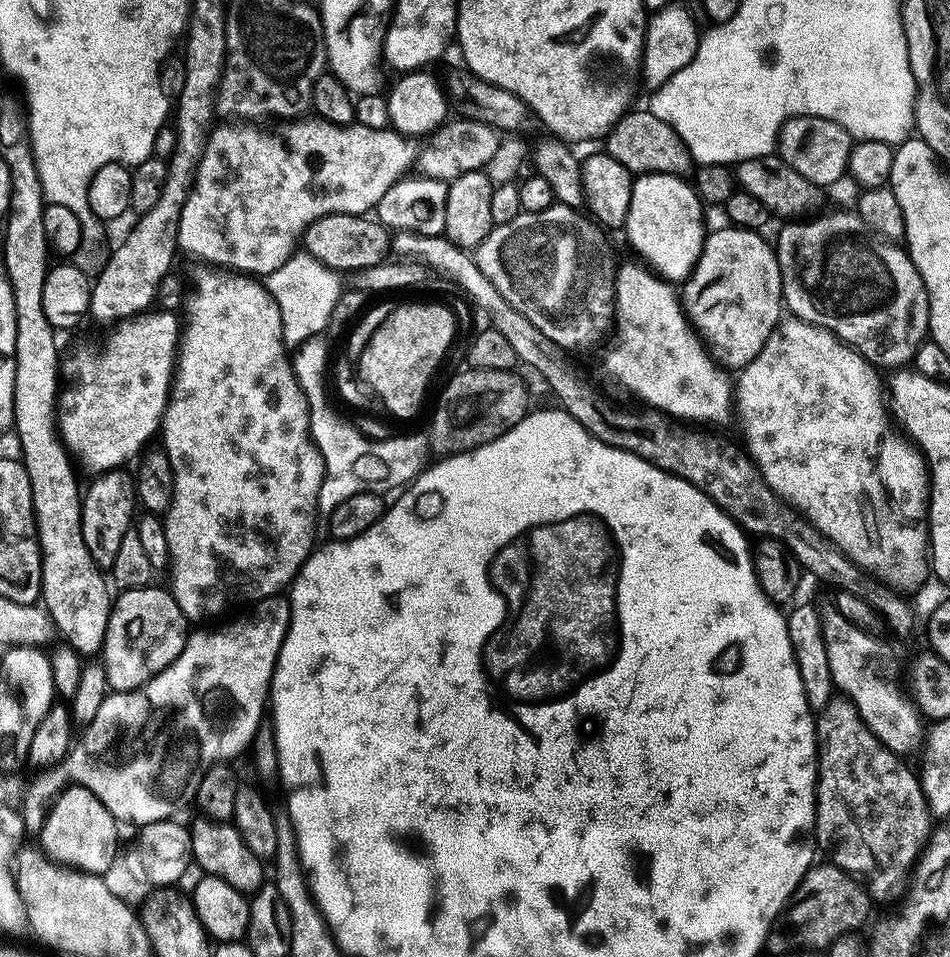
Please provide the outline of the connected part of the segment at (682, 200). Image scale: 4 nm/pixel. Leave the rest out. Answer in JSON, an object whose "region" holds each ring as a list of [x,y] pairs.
{"region":[[[649,172],[633,179],[630,210],[623,231],[639,259],[662,280],[683,282],[702,254],[706,235],[705,209],[695,187],[668,172]]]}

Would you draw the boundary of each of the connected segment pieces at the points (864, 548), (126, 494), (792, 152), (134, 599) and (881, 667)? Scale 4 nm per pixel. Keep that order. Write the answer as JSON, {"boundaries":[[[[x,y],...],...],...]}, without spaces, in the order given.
{"boundaries":[[[[784,318],[770,334],[766,346],[762,346],[758,358],[754,358],[754,362],[739,369],[738,379],[734,384],[734,412],[738,420],[740,416],[740,428],[744,431],[744,444],[748,447],[747,455],[751,463],[759,468],[760,476],[776,491],[777,496],[784,503],[791,504],[804,519],[809,520],[824,535],[831,547],[840,549],[869,577],[877,576],[884,583],[881,585],[897,593],[908,594],[906,592],[922,587],[924,579],[930,576],[930,545],[928,543],[930,473],[923,452],[912,443],[907,435],[899,431],[898,433],[892,432],[891,426],[888,425],[890,408],[886,403],[886,384],[882,376],[880,380],[879,374],[881,375],[861,352],[857,352],[855,348],[839,340],[835,332],[819,328],[817,324],[808,324],[799,318]]],[[[123,467],[113,468],[110,472],[102,472],[99,473],[95,477],[96,480],[92,485],[87,485],[86,493],[83,495],[82,503],[80,505],[80,513],[82,514],[82,534],[84,535],[84,545],[86,546],[86,550],[90,550],[90,554],[94,558],[94,562],[98,565],[101,570],[111,569],[112,563],[114,562],[114,558],[118,555],[118,546],[122,546],[122,538],[126,538],[126,534],[133,527],[134,518],[132,520],[132,515],[135,514],[136,508],[138,509],[138,493],[137,493],[137,481],[134,479],[133,473],[132,476],[125,470]]],[[[789,116],[780,128],[778,155],[802,178],[824,190],[827,184],[845,179],[853,143],[854,137],[838,122],[817,116]]],[[[167,587],[125,588],[112,601],[104,639],[104,676],[112,692],[142,688],[182,654],[190,635],[190,622]]],[[[828,602],[820,608],[820,621],[823,623],[824,641],[826,642],[826,654],[830,658],[832,683],[837,689],[840,688],[845,697],[851,700],[852,705],[860,712],[860,717],[868,723],[868,729],[880,739],[887,748],[896,755],[906,756],[916,746],[916,740],[924,734],[923,715],[911,697],[903,698],[898,686],[898,674],[902,668],[898,666],[898,658],[893,650],[887,648],[882,641],[867,628],[860,628],[854,622],[847,620],[835,603]]]]}

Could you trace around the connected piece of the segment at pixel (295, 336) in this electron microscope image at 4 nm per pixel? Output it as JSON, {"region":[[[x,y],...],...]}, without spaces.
{"region":[[[300,250],[292,254],[276,271],[266,278],[266,287],[278,302],[282,314],[282,330],[285,345],[298,346],[310,337],[321,335],[328,327],[336,305],[344,293],[341,278],[307,253]]]}

